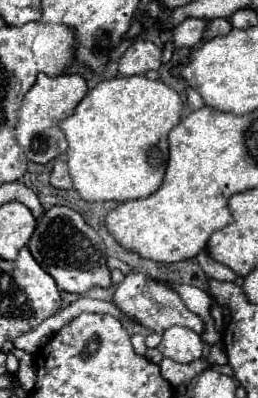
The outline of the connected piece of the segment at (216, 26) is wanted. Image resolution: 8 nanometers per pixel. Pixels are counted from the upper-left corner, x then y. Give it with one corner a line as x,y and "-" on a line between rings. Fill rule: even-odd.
216,18
216,20
210,22
210,28
208,28
208,32
206,32
204,38
214,38
214,36
218,36
218,34
226,34
226,32
230,32
230,30
232,30
232,26
230,26
228,20
224,20
224,18

